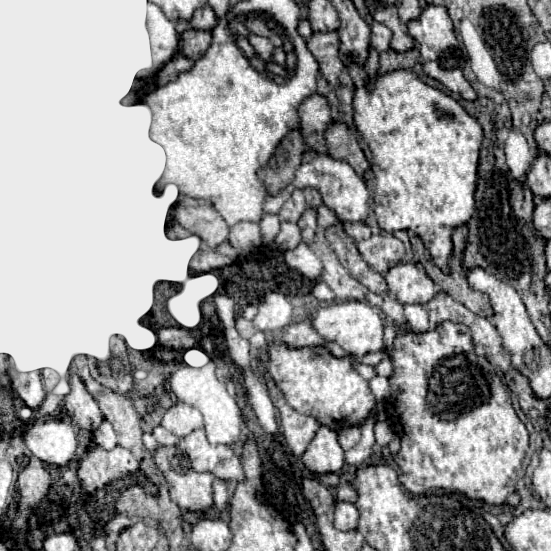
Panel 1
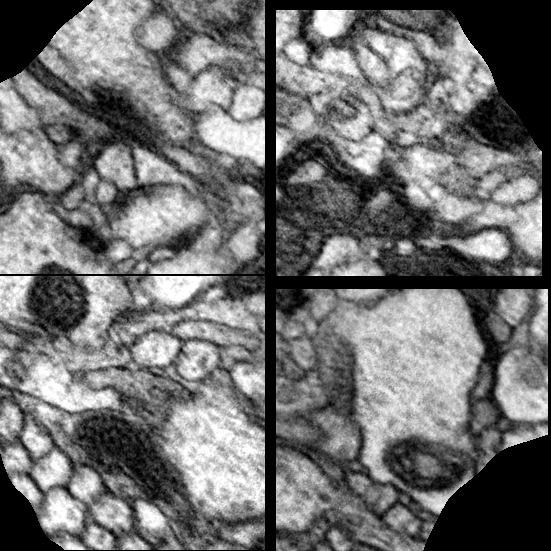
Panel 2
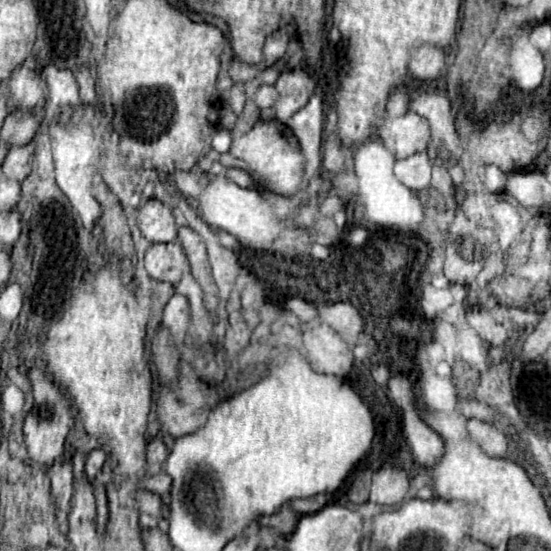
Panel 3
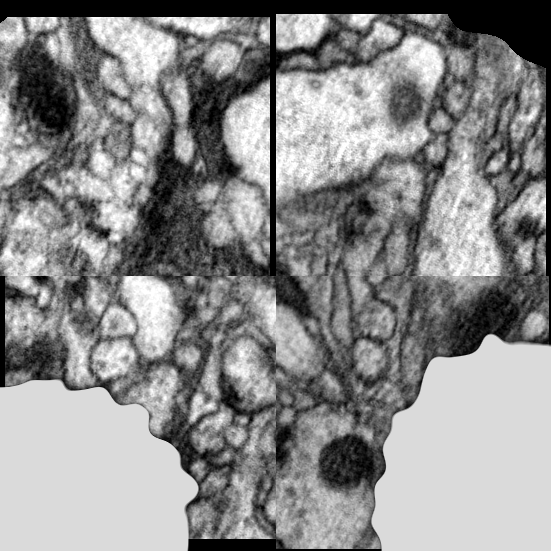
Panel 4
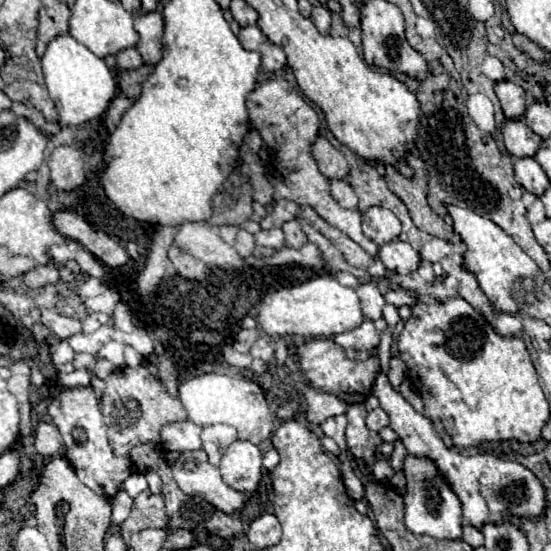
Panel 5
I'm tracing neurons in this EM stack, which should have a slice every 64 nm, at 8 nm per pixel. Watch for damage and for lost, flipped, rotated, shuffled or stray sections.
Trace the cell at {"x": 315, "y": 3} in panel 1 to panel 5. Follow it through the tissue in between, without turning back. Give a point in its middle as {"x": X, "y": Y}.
{"x": 244, "y": 15}

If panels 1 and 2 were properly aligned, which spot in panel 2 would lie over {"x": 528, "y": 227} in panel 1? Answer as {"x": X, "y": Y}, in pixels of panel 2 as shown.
{"x": 99, "y": 470}

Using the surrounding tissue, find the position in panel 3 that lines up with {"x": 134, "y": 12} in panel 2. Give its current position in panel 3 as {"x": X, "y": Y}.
{"x": 430, "y": 27}

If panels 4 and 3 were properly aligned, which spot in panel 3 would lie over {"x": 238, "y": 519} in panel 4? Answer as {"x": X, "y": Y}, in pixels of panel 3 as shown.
{"x": 241, "y": 18}

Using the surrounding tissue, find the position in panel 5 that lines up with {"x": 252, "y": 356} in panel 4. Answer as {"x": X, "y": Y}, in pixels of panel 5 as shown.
{"x": 330, "y": 356}

